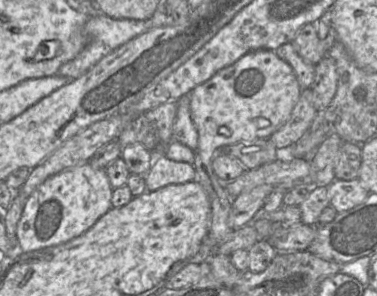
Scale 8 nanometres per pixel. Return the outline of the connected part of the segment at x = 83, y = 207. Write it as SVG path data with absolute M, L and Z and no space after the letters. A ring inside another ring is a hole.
M89 162L49 177L27 198L16 231L19 249L38 251L82 235L112 208L112 193L106 170L93 168Z

